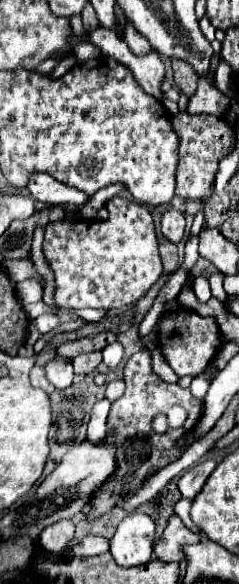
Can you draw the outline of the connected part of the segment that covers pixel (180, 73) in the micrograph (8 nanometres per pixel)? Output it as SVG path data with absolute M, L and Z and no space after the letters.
M172 60L172 68L174 68L174 82L176 88L186 94L192 96L196 90L196 72L192 72L192 68L188 68L188 64L180 64L180 60Z

